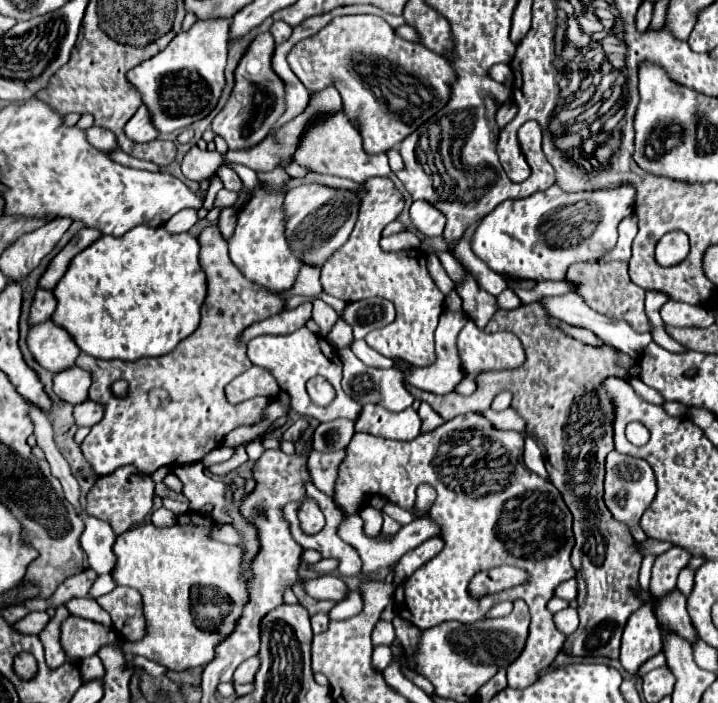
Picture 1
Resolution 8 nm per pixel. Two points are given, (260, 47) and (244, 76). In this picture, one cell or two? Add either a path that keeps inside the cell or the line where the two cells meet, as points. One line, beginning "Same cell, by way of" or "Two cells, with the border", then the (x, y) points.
Same cell, by way of (242, 68)

